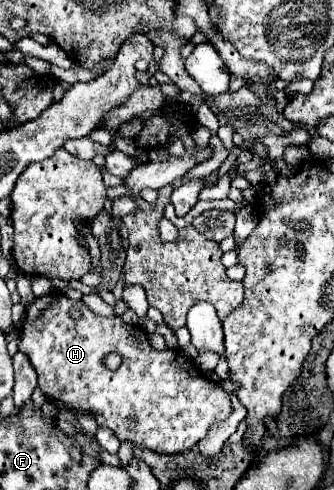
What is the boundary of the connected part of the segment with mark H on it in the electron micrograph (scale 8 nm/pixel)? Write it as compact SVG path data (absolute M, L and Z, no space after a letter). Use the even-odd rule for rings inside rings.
M60 292L34 298L34 302L28 306L18 350L30 358L30 364L38 372L38 386L48 398L72 406L78 414L94 416L98 426L110 428L120 440L128 440L160 454L178 454L190 450L208 434L212 424L230 416L230 398L222 384L206 380L194 360L186 358L178 350L154 350L148 342L148 336L138 326L126 324L122 318L96 316L82 300L72 300ZM70 308L78 308L82 318L72 320L68 316ZM108 354L122 356L118 370L106 368L104 358Z

